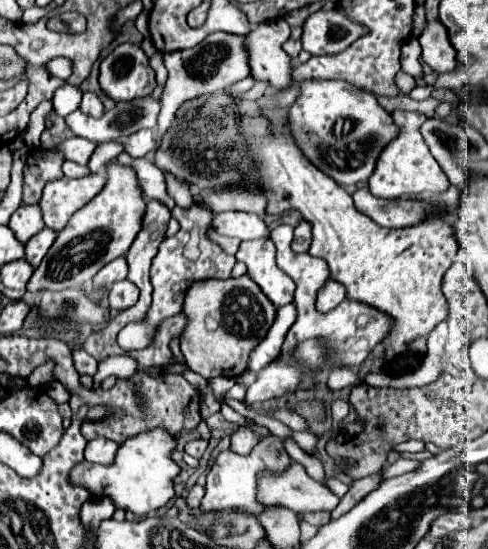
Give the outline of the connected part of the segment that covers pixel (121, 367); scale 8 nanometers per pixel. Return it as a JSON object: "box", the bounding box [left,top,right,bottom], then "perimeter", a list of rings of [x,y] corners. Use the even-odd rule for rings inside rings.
{"box":[92,354,138,388],"perimeter":[[[124,354],[122,356],[110,356],[110,358],[100,362],[92,388],[100,388],[102,380],[112,376],[112,374],[116,374],[118,378],[130,378],[134,374],[134,370],[138,370],[138,362],[132,356],[124,356]]]}

